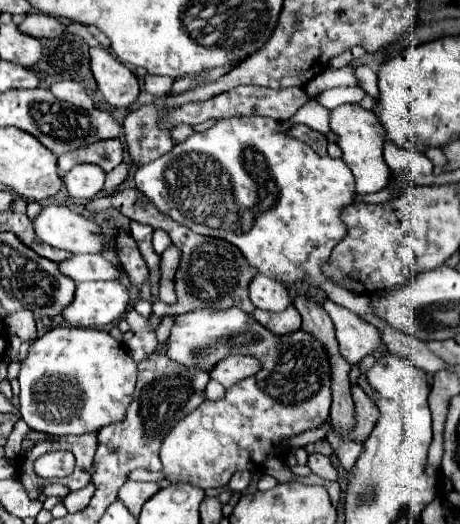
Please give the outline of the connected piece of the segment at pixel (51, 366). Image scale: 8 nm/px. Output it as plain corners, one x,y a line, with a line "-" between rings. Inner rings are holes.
56,326
40,336
18,374
22,418
36,432
86,434
118,422
126,414
136,384
136,362
126,346
100,328

